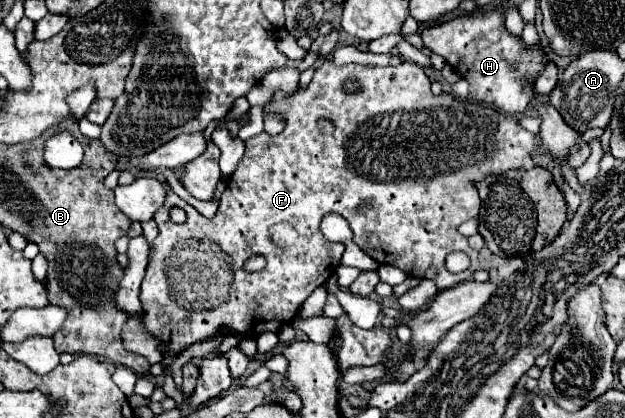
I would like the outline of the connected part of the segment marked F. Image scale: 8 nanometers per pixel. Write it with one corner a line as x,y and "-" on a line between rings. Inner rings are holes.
327,59
313,75
313,81
307,89
303,91
297,91
295,95
291,97
285,97
281,91
275,93
275,99
265,105
265,115
271,113
271,111
279,111
279,113
285,113
287,115
287,127
281,135
267,135
267,133
261,133
261,135
255,135
251,137
249,141
245,141
245,155
243,159
239,161
239,167
235,169
235,173
227,179
227,189
221,197
221,205
215,213
213,219
207,219
203,217
201,213
197,213
191,205
187,205
181,197
177,197
171,189
169,189
169,195
167,195
167,201
163,203
163,207
155,213
155,223
159,227
159,235
153,243
153,251
151,251
151,259
149,259
149,265
147,265
147,273
141,281
141,293
139,293
139,299
141,299
141,305
143,305
143,327
145,331
155,337
159,343
161,343
161,351
163,353
175,353
179,355
183,349
187,349
189,345
197,343
197,341
205,341
213,335
223,335
223,333
231,333
231,335
241,335
241,337
253,337
257,339
261,333
267,333
267,331
273,331
277,333
283,325
291,323
299,311
299,307
303,305
303,301
319,287
319,285
325,285
327,279
335,273
335,269
339,267
341,263
341,257
343,257
343,251
345,251
345,243
331,243
323,237
321,233
321,221
327,213
337,213
341,217
345,217
349,221
349,227
353,231
353,243
363,251
367,253
369,257
373,257
377,263
381,265
393,265
393,267
399,267
401,271
405,271
407,275
411,277
419,277
419,279
431,279
435,281
435,285
439,289
449,289
457,283
463,283
467,279
471,279
471,275
475,273
477,269
477,251
473,251
469,245
467,245
467,237
463,237
457,227
467,221
467,219
473,219
479,215
479,195
477,195
477,189
471,185
471,179
485,179
489,175
501,175
509,169
519,169
523,167
523,159
533,155
537,151
537,143
535,143
535,135
531,135
529,131
521,129
517,125
517,119
511,117
511,115
505,115
505,113
499,113
491,107
485,107
485,105
479,105
479,103
471,103
471,101
461,101
457,99
455,95
451,93
441,93
441,95
433,95
431,93
431,81
427,79
427,75
423,73
423,67
411,63
411,61
403,61
401,65
397,67
367,67
367,65
343,65
343,67
337,67
331,59
-
353,77
355,81
361,83
361,91
359,93
345,93
343,91
343,83
-
319,119
327,119
335,125
335,131
333,133
321,133
321,127
319,127
-
361,205
371,205
367,211
359,211
-
173,207
181,207
185,213
187,213
187,219
185,223
173,223
169,213
-
453,251
465,251
469,257
471,257
471,267
463,273
449,273
445,269
445,255
453,253
-
251,255
263,255
265,261
267,261
267,267
269,269
261,269
257,273
247,273
245,271
245,261
251,257
-
241,273
241,285
235,285
235,279
239,277

